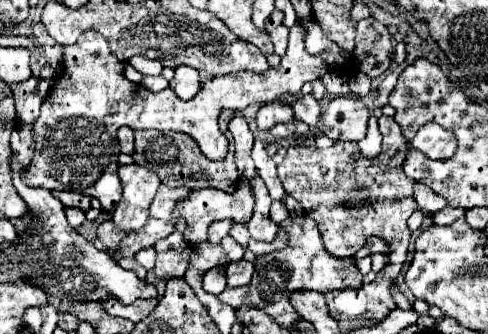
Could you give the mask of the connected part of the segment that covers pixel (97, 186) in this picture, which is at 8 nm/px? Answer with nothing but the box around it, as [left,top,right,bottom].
[22,24,330,214]

